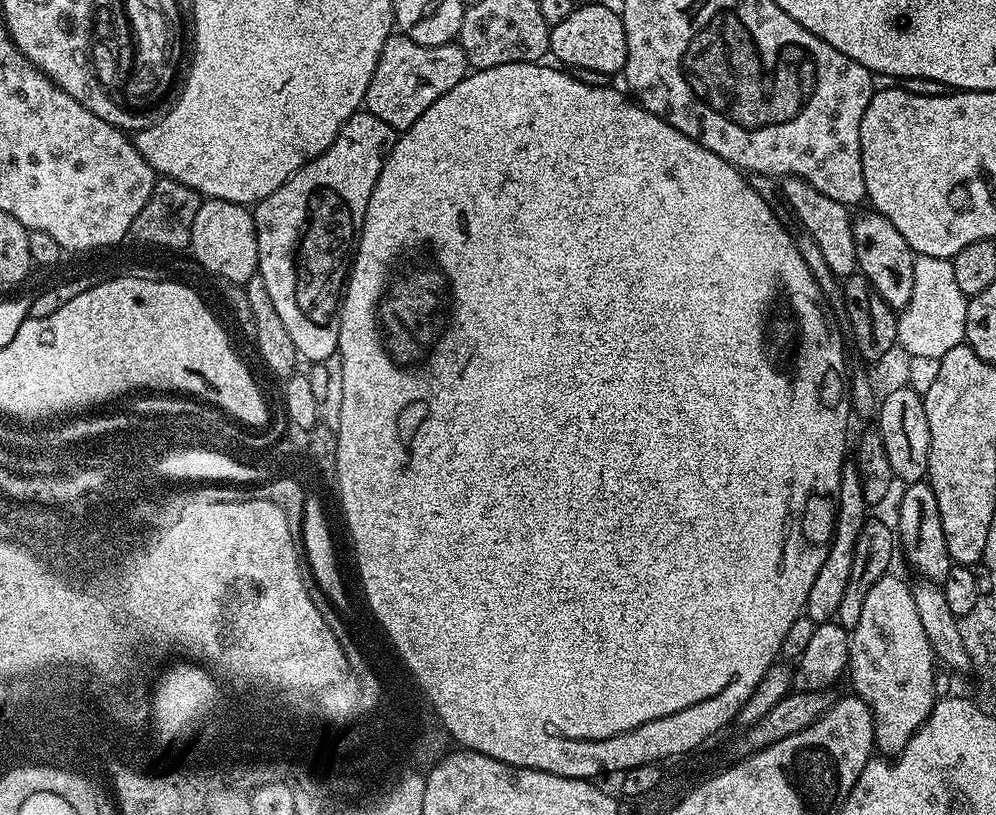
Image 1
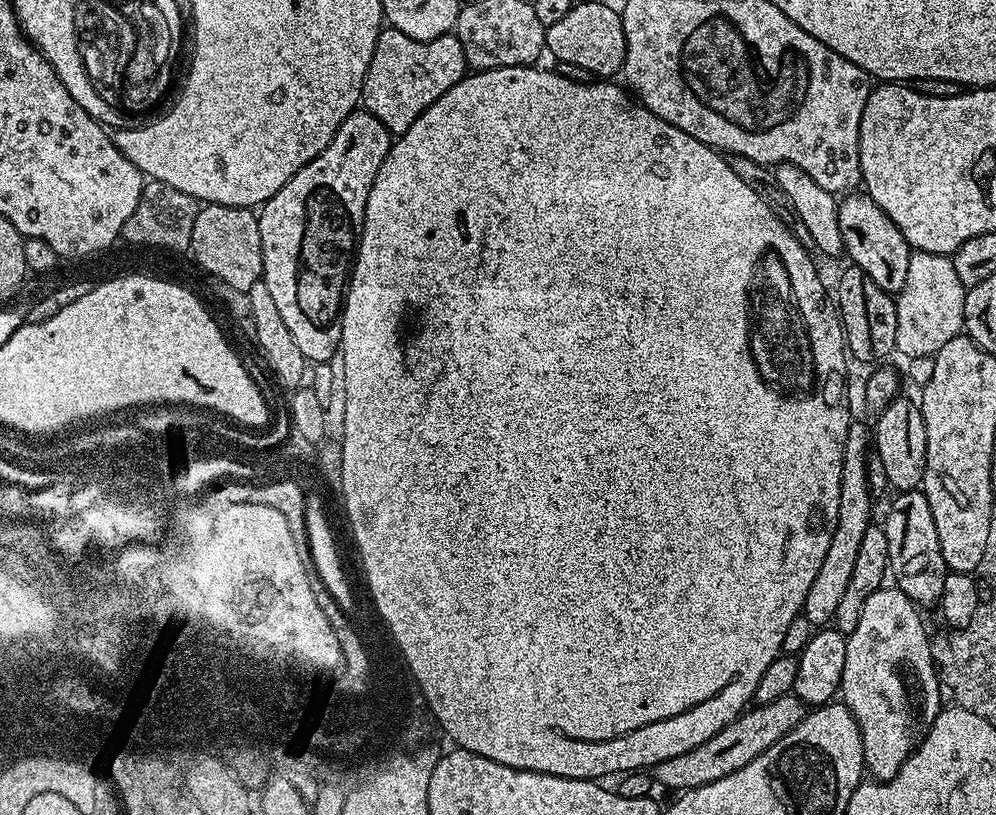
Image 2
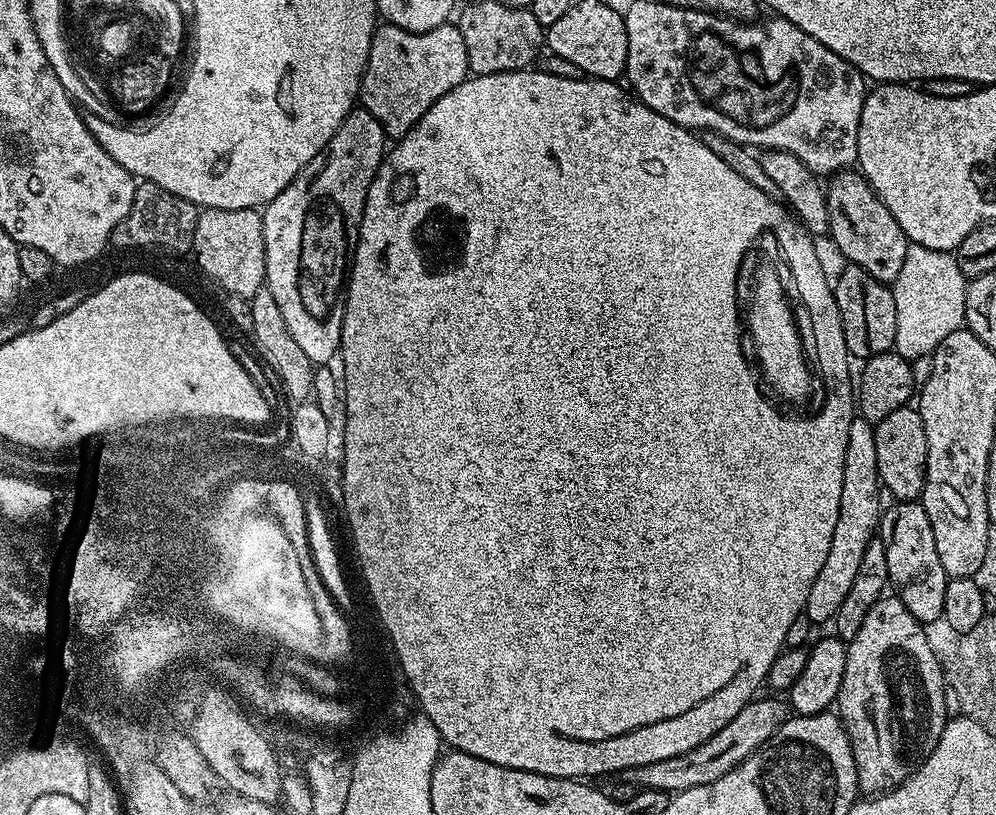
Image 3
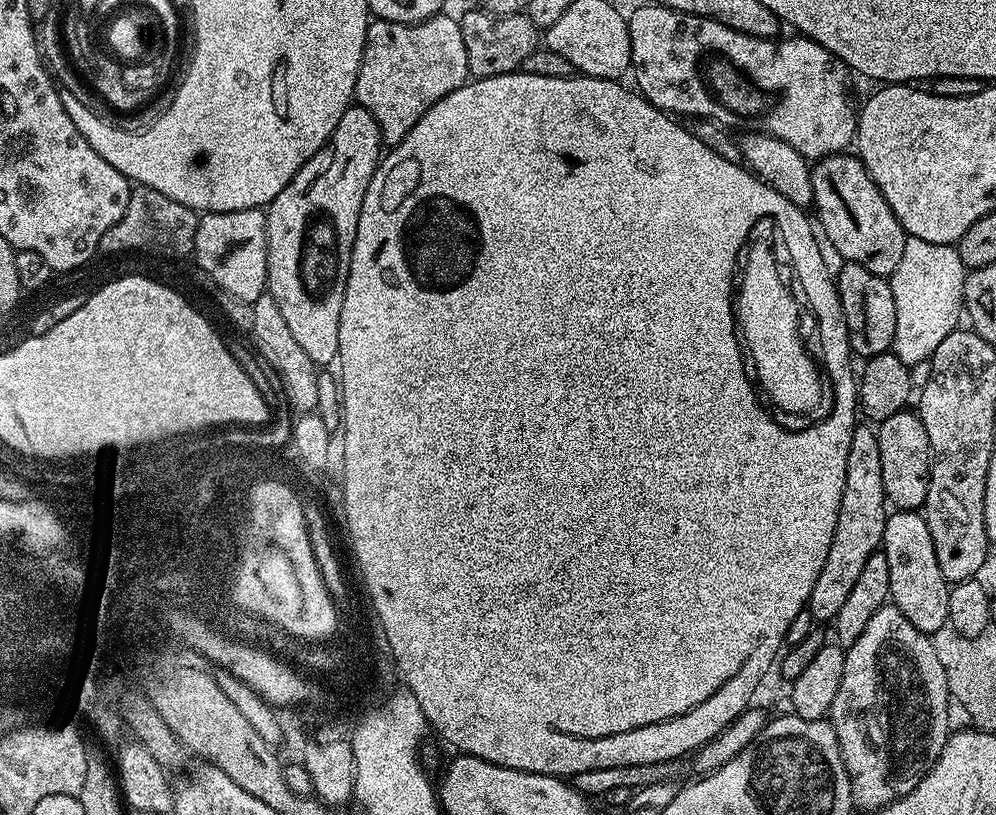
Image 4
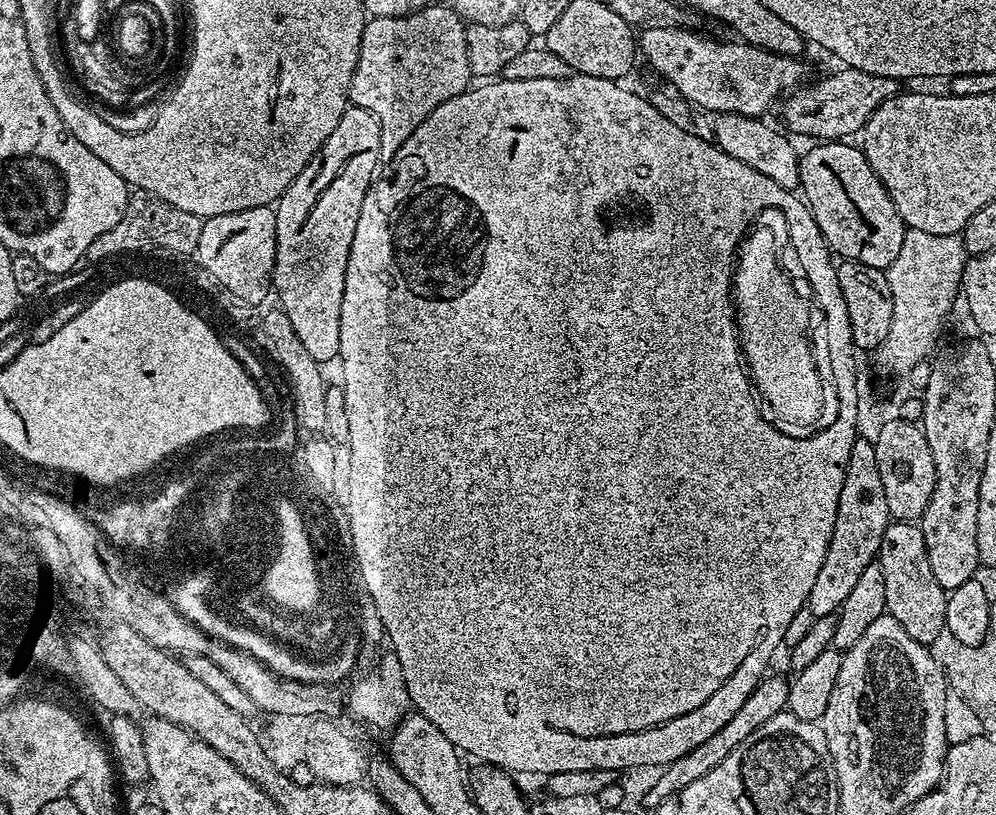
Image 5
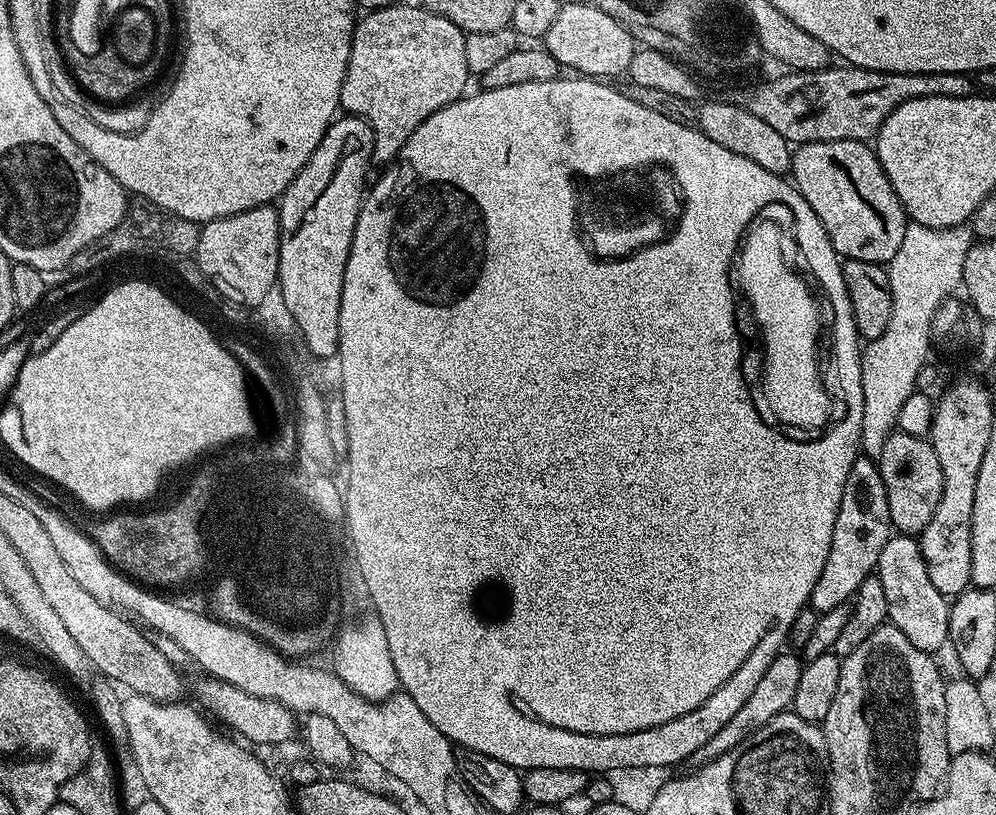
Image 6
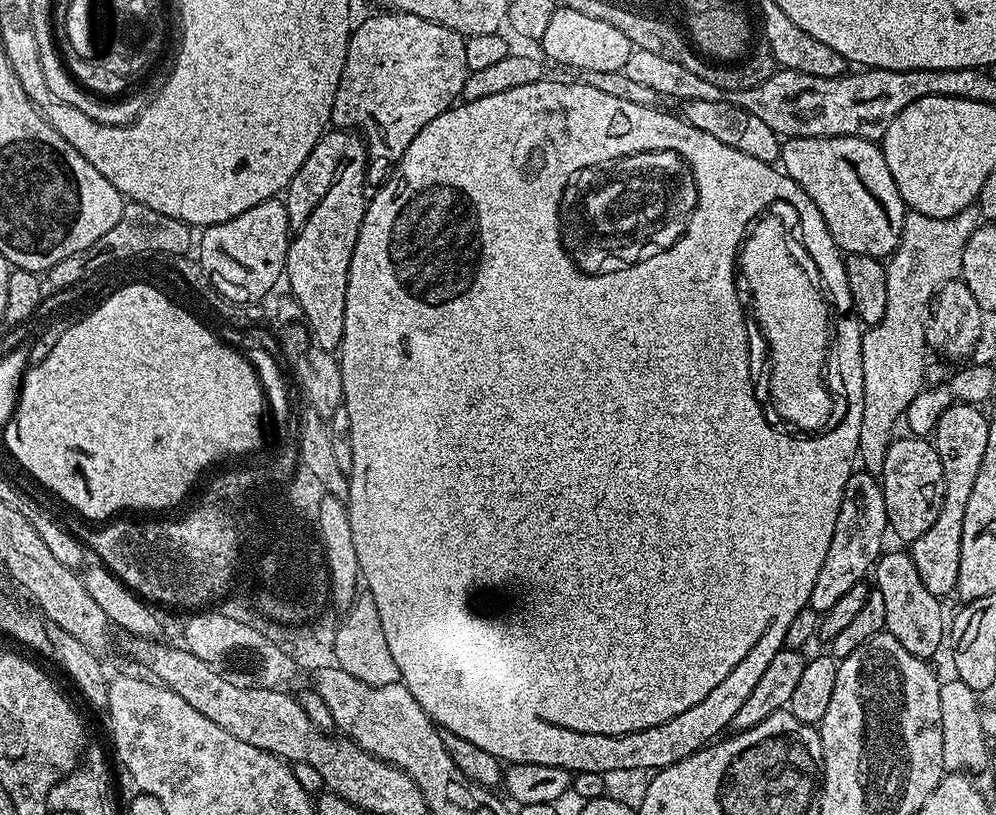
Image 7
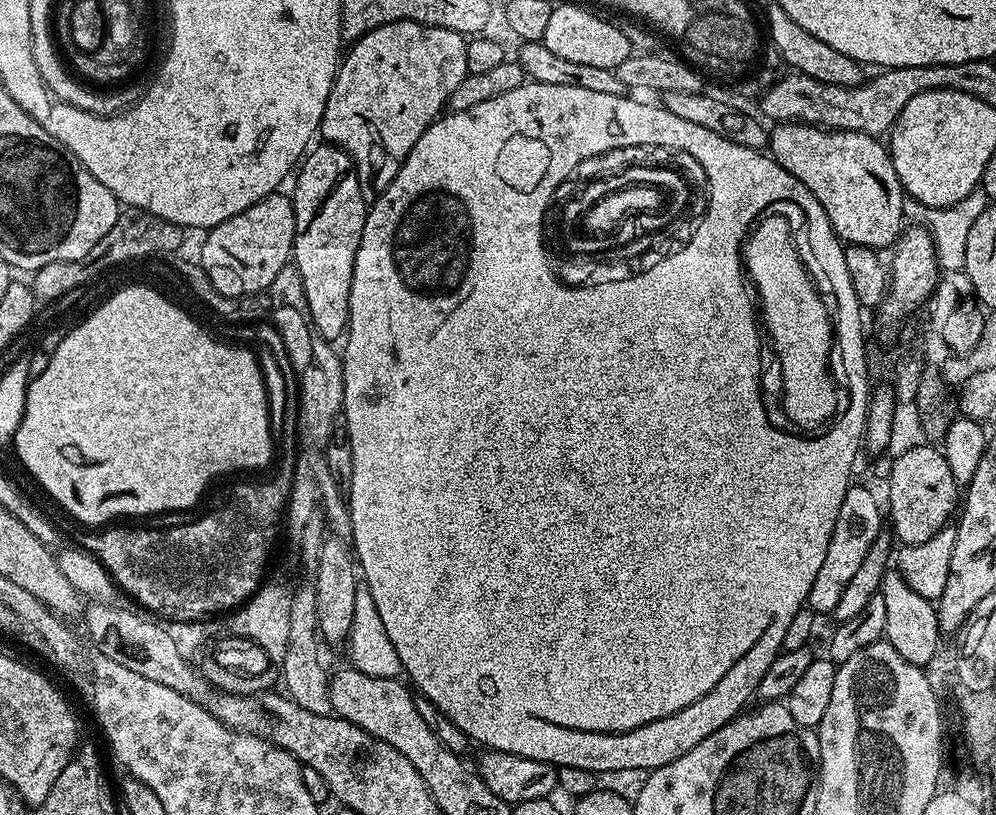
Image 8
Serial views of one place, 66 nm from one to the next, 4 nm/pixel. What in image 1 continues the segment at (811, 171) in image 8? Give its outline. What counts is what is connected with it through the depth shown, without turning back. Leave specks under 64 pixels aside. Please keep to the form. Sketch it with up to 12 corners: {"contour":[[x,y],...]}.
{"contour":[[875,210],[853,219],[859,271],[890,307],[914,290],[916,256]]}

